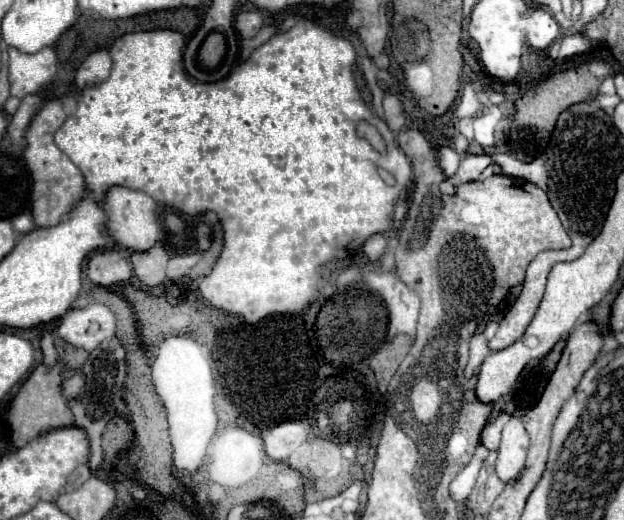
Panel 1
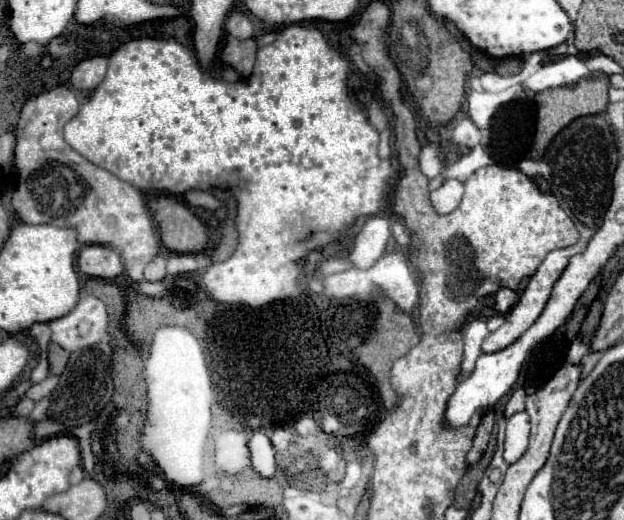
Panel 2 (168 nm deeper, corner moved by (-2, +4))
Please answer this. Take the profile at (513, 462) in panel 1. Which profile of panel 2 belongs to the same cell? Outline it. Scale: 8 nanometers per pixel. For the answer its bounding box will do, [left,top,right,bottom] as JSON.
[503,412,529,464]

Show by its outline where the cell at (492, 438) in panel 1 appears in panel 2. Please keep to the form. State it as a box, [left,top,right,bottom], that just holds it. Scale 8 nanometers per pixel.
[503,388,525,418]

